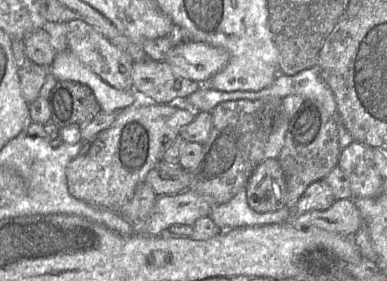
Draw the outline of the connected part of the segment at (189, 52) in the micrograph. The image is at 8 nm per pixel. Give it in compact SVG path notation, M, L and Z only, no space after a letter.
M191 41L173 46L164 61L179 76L205 84L226 66L229 54L222 48Z

